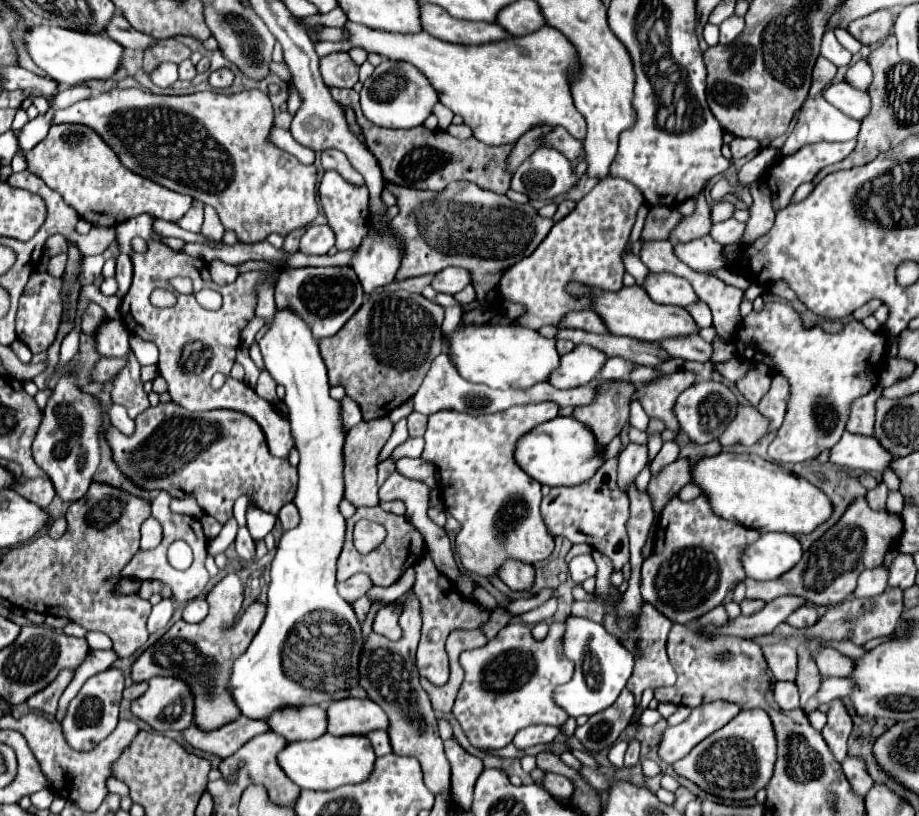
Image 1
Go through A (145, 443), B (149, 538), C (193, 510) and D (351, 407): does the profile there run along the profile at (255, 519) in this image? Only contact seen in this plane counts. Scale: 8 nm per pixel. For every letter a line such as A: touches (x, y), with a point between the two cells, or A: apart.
A: touches (263, 510)
B: apart
C: apart
D: apart

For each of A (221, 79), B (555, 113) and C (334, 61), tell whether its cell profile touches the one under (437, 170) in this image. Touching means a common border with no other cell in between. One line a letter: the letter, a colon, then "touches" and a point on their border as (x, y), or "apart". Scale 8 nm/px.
A: apart
B: touches (490, 144)
C: touches (341, 87)

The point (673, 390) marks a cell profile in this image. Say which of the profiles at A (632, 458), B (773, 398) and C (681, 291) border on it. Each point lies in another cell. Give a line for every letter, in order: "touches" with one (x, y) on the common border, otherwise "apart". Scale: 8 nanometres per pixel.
A: apart
B: apart
C: apart

